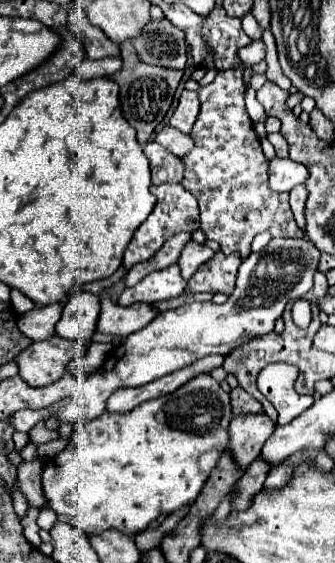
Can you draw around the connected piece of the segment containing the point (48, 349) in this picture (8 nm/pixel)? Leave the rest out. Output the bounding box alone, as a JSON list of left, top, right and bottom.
[18,335,86,387]

